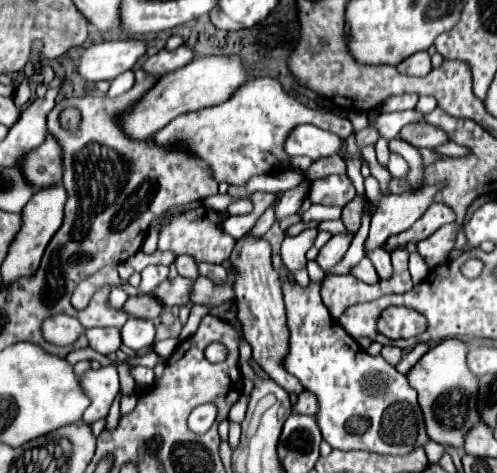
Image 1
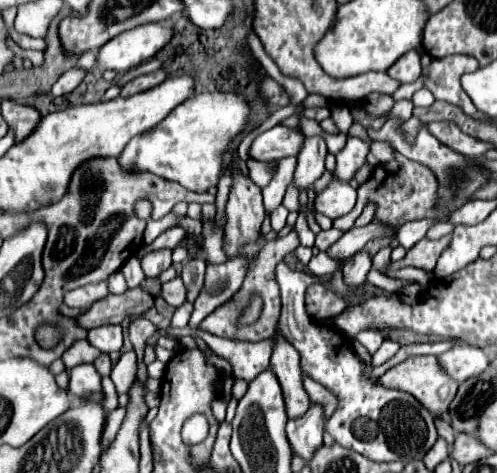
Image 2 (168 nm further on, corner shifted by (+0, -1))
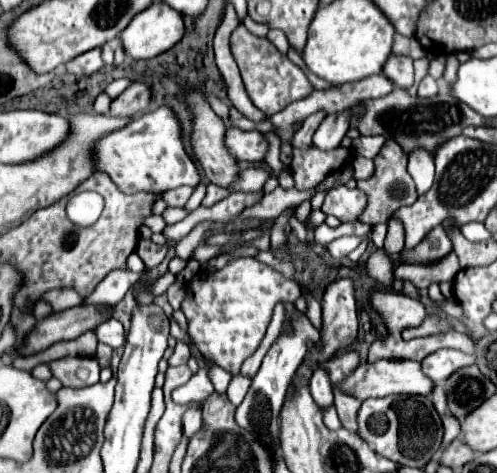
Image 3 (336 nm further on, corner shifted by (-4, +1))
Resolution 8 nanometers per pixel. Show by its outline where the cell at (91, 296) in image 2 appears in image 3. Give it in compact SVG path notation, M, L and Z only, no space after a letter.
M50 289L40 297L40 301L46 301L52 311L64 311L68 307L80 305L84 299L74 289Z

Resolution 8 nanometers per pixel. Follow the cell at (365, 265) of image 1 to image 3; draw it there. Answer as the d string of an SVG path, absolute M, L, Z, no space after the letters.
M450 251L446 257L442 257L440 261L430 261L430 263L400 263L396 267L396 279L410 279L418 289L426 291L432 283L444 283L444 281L452 281L452 277L456 277L456 273L460 271L460 263L454 255L454 251Z

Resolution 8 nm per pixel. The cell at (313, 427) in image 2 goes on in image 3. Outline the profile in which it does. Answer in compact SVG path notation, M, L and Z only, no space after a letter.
M316 369L316 373L312 373L310 393L312 393L318 407L326 407L326 405L330 405L334 401L332 383L328 381L328 373L324 373L324 369Z

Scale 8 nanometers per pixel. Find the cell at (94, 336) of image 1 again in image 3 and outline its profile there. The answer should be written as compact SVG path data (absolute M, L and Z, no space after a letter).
M114 317L108 319L108 321L104 321L104 323L100 323L98 329L96 329L96 335L98 335L98 341L110 345L112 349L122 347L124 341L126 341L124 327L122 327L122 323L120 323L118 319L114 319Z

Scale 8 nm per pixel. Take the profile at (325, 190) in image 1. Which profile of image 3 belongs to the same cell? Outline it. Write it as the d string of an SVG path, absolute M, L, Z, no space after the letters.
M342 185L342 187L336 187L326 193L322 211L326 215L334 215L342 223L346 223L346 221L358 221L360 213L364 211L364 205L366 205L366 197L358 187L348 189Z

